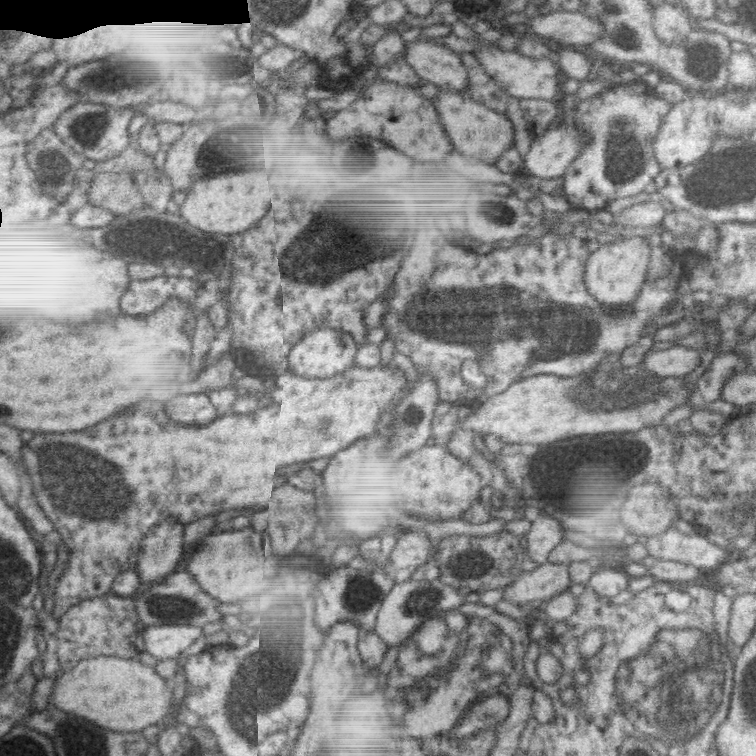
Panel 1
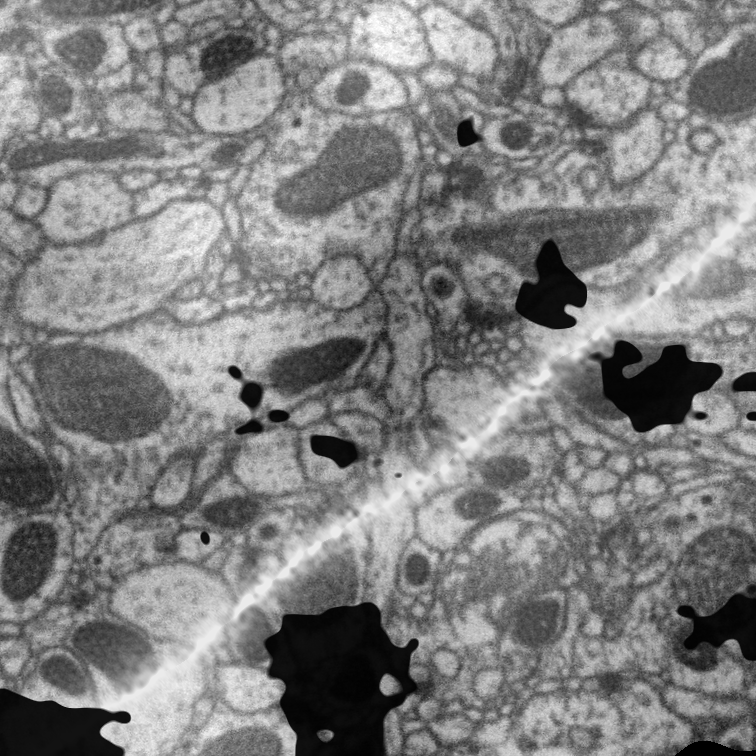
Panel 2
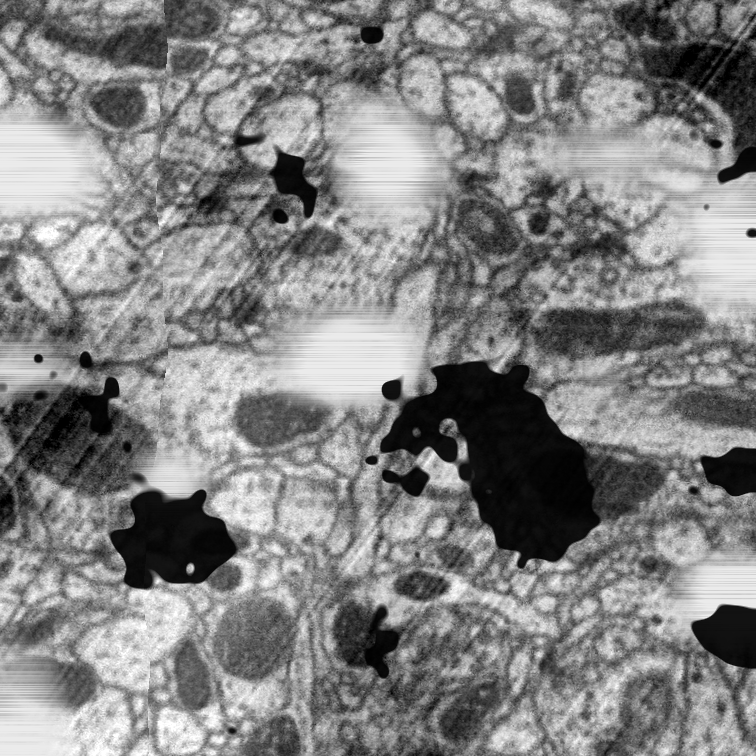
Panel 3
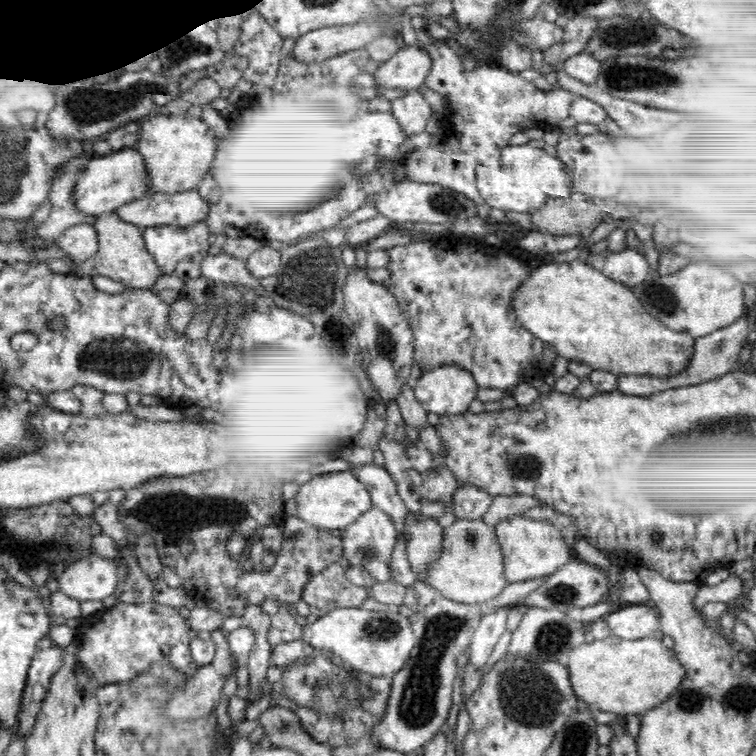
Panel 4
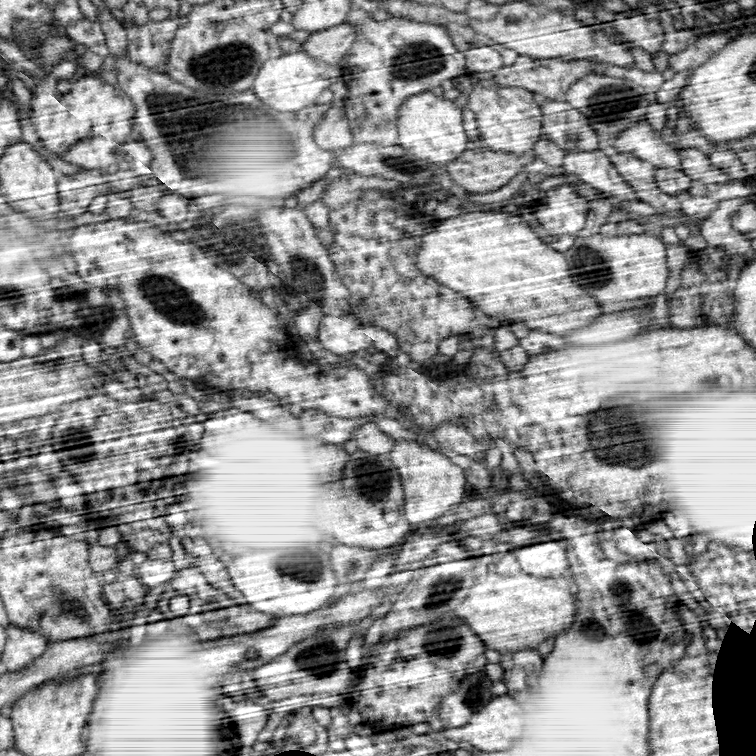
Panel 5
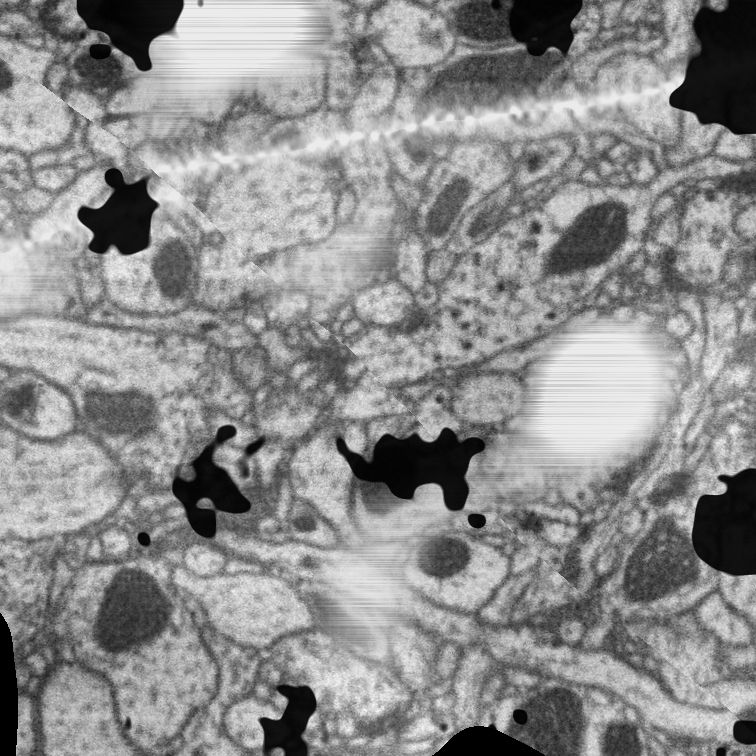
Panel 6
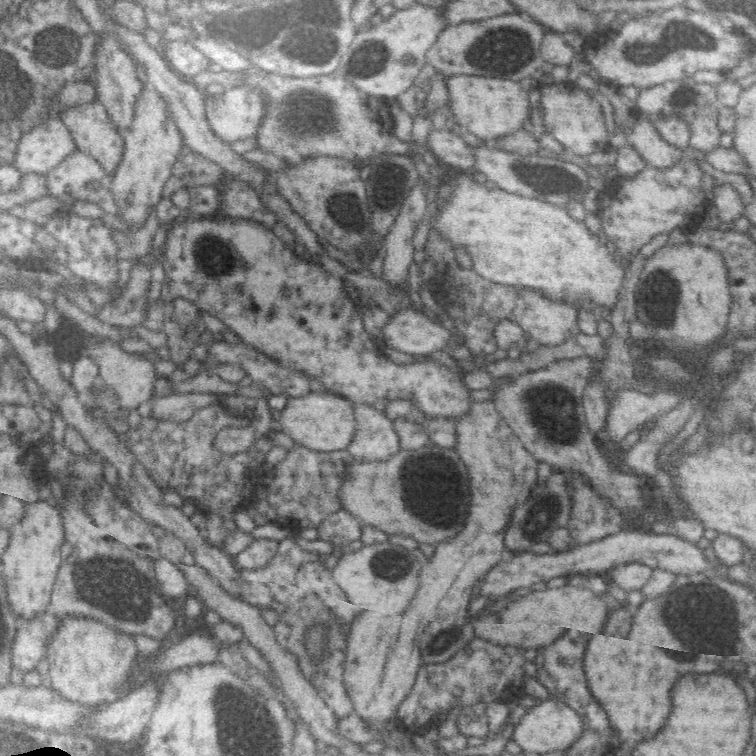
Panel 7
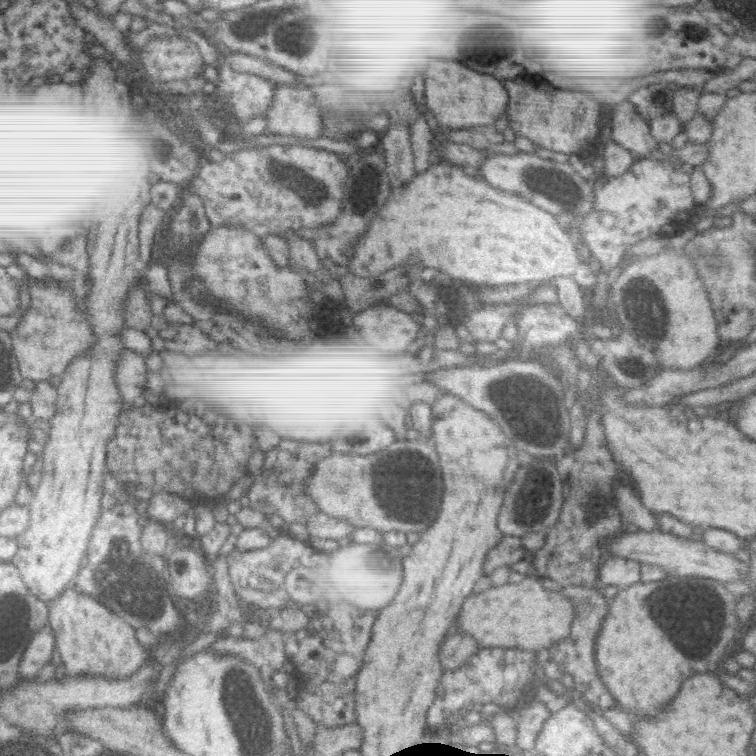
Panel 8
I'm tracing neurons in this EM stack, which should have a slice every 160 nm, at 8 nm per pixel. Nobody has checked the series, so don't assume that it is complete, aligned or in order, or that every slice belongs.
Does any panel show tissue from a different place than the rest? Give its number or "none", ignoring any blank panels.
none

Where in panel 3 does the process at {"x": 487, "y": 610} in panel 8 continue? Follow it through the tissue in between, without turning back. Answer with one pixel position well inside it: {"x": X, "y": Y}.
{"x": 143, "y": 656}

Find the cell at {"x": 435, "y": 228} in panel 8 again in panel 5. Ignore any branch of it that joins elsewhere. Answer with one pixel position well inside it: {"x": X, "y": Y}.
{"x": 493, "y": 259}

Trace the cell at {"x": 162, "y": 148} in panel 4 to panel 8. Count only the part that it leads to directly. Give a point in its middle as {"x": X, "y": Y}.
{"x": 64, "y": 508}

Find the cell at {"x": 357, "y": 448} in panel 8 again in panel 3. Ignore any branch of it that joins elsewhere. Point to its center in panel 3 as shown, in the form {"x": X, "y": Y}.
{"x": 405, "y": 522}

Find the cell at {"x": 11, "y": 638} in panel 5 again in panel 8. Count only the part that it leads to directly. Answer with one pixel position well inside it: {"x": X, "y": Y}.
{"x": 38, "y": 653}

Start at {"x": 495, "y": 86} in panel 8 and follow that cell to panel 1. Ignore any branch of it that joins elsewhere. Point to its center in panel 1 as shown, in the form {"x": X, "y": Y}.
{"x": 227, "y": 204}

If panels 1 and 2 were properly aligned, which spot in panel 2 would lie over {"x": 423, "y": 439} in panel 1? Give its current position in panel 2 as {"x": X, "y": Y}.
{"x": 444, "y": 360}

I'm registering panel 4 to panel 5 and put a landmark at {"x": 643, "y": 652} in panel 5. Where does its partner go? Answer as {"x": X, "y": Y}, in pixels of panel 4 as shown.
{"x": 736, "y": 713}

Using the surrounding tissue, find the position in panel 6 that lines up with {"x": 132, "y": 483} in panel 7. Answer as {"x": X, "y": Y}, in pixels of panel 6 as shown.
{"x": 675, "y": 454}

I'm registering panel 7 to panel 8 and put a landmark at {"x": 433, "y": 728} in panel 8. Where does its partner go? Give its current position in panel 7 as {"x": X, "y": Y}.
{"x": 417, "y": 724}

